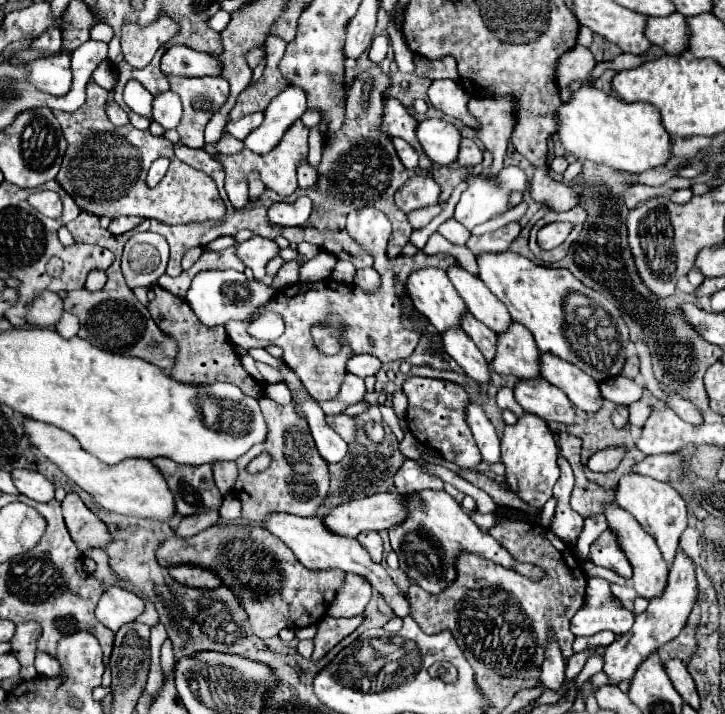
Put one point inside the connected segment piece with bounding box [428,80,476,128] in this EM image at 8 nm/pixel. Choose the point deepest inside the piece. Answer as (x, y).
(445, 95)

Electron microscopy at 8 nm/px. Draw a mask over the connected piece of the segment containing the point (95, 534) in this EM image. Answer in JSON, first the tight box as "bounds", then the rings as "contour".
{"bounds":[62,492,112,554],"contour":[[[68,492],[62,500],[62,512],[72,540],[78,544],[78,550],[84,554],[90,548],[106,548],[112,540],[106,524],[80,500],[76,492]]]}

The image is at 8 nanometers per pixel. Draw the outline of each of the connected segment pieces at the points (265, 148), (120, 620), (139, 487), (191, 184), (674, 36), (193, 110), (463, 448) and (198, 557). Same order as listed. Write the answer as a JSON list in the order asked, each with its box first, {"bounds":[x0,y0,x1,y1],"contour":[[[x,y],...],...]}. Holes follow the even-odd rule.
[{"bounds":[244,86,306,154],"contour":[[[288,86],[284,92],[272,98],[272,102],[268,104],[264,124],[244,138],[244,146],[256,154],[270,152],[282,140],[290,124],[296,122],[304,112],[306,94],[300,88]]]},{"bounds":[96,586,144,632],"contour":[[[108,586],[96,606],[96,618],[106,628],[116,632],[122,624],[134,622],[142,610],[144,602],[134,592],[122,590],[118,586]]]},{"bounds":[24,418,176,520],"contour":[[[32,418],[24,420],[24,432],[34,448],[38,448],[52,464],[56,464],[68,480],[76,482],[82,490],[86,490],[90,496],[94,496],[94,500],[100,506],[104,506],[106,510],[126,514],[126,516],[156,518],[156,520],[168,520],[176,512],[174,498],[172,498],[172,492],[170,492],[166,480],[162,478],[158,468],[154,468],[148,460],[128,458],[114,466],[104,464],[96,456],[88,454],[78,444],[78,440],[74,436],[70,436],[68,432],[64,432],[52,424],[32,420]]]},{"bounds":[54,79,226,224],"contour":[[[90,79],[86,86],[86,102],[76,112],[54,112],[58,118],[68,150],[64,154],[58,182],[76,200],[76,204],[96,216],[140,216],[154,218],[164,224],[190,224],[204,220],[220,220],[226,212],[214,180],[174,158],[174,146],[164,136],[152,136],[150,130],[138,130],[132,124],[114,128],[106,116],[108,91]],[[160,156],[172,160],[162,180],[154,187],[146,186],[146,174]]]},{"bounds":[646,12,688,54],"contour":[[[678,12],[664,18],[646,18],[646,34],[648,40],[666,50],[666,54],[682,54],[688,46],[688,32],[686,32],[686,18]]]},{"bounds":[166,76,228,148],"contour":[[[166,76],[166,78],[170,82],[170,90],[180,96],[184,106],[182,122],[176,128],[180,140],[190,148],[202,148],[206,122],[228,100],[228,82],[216,76],[202,78]]]},{"bounds":[404,376,482,470],"contour":[[[410,376],[404,382],[404,392],[408,396],[406,424],[420,444],[440,452],[444,460],[454,462],[464,470],[472,470],[482,462],[480,450],[476,448],[476,440],[472,440],[472,430],[468,428],[464,416],[466,406],[470,404],[470,394],[464,390],[464,386],[448,380]]]},{"bounds":[156,524,346,640],"contour":[[[216,524],[190,538],[172,536],[160,544],[156,558],[166,568],[192,564],[212,570],[224,586],[236,592],[240,606],[248,614],[254,636],[262,640],[276,636],[282,628],[296,630],[320,622],[326,608],[332,604],[346,582],[346,572],[314,572],[304,568],[286,544],[282,544],[276,536],[260,526]]]}]

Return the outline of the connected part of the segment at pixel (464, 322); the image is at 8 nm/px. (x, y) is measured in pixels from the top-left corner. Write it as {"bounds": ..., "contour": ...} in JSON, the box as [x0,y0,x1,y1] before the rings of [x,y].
{"bounds":[460,312,496,360],"contour":[[[466,312],[466,316],[460,316],[460,326],[480,348],[484,358],[492,360],[494,352],[496,352],[496,334],[492,330],[488,330],[486,324],[480,324],[480,320],[476,320],[470,312]]]}

